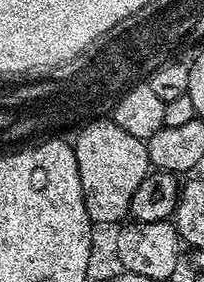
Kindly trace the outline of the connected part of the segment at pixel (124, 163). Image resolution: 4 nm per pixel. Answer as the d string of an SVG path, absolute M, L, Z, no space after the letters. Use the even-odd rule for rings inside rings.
M97 117L85 122L80 136L74 139L78 161L78 177L82 181L82 193L86 201L86 213L92 222L123 224L129 218L130 201L134 192L150 174L148 144L145 140L126 133L108 117Z

